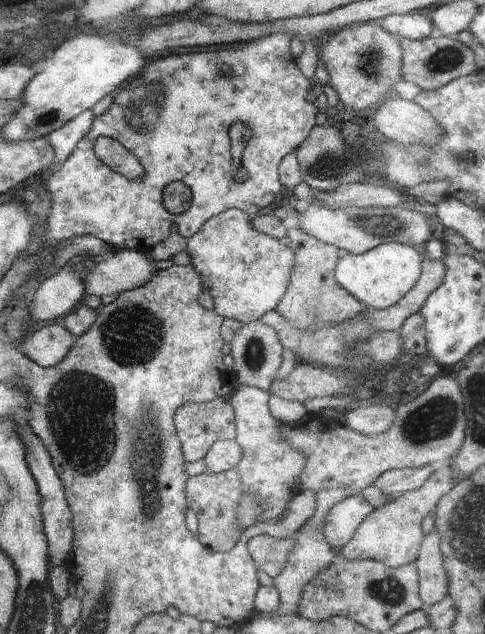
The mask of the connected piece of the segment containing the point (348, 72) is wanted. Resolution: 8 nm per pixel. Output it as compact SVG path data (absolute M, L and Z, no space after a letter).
M356 24L356 28L344 28L344 32L336 32L336 34L324 35L321 37L326 39L326 43L320 44L318 42L319 46L316 46L316 48L319 50L320 62L325 66L325 69L331 78L328 86L331 86L335 90L337 97L339 98L338 100L340 101L340 106L346 106L348 109L352 110L362 110L362 114L369 110L374 110L386 98L386 94L389 94L388 88L390 88L390 86L393 86L394 88L394 85L390 84L390 82L403 80L401 78L401 72L399 71L400 67L402 67L403 52L400 50L398 38L392 33L382 30L380 26L372 26L372 24Z

